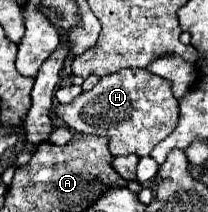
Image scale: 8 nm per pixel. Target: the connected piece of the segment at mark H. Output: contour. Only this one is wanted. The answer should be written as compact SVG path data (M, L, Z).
M127 68L103 76L93 90L81 92L67 106L57 106L55 114L77 132L107 136L113 156L147 156L155 144L165 140L175 130L179 102L173 96L169 80L149 74L145 68Z

